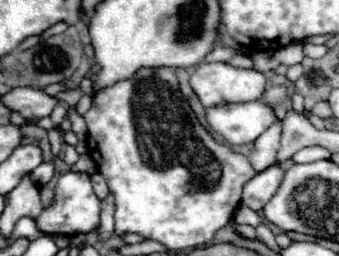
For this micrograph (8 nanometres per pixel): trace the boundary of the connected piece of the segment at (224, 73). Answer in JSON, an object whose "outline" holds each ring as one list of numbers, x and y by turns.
{"outline":[[203,62,191,74,191,88,205,108,227,102,255,102,265,92,265,76,255,70,233,68,225,62]]}

